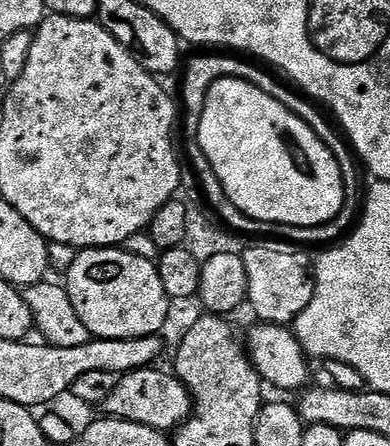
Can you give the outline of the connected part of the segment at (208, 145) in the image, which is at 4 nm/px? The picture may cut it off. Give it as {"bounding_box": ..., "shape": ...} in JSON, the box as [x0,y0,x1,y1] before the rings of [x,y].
{"bounding_box":[195,76,344,226],"shape":[[[220,76],[212,83],[200,106],[200,129],[195,137],[199,151],[210,158],[210,166],[214,166],[214,174],[218,174],[230,202],[250,218],[267,224],[322,226],[333,220],[344,205],[340,164],[307,122],[275,100],[271,92],[260,88],[251,79],[239,76]]]}

